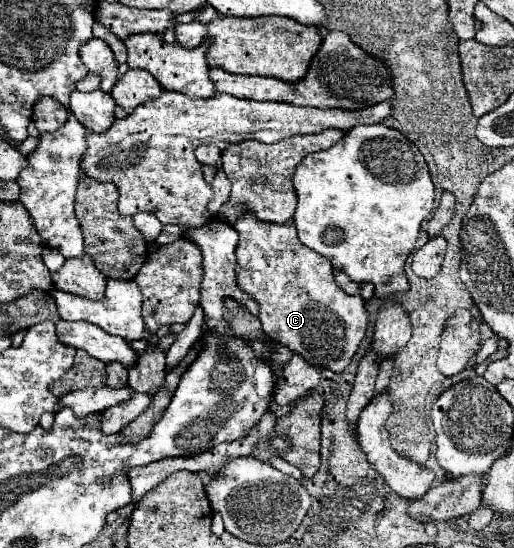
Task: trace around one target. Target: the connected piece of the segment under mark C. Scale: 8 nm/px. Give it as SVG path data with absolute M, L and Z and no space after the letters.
M246 212L246 216L234 222L234 228L240 234L240 242L236 246L236 284L246 290L252 300L256 300L260 308L258 318L264 332L280 340L292 352L302 354L310 364L328 368L332 372L342 372L350 364L358 344L366 334L368 312L364 308L362 296L350 296L334 282L332 264L298 240L292 220L286 224L270 224Z

